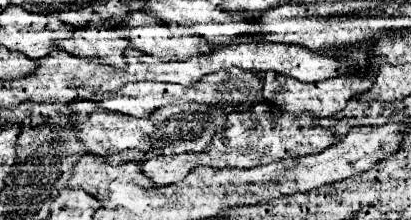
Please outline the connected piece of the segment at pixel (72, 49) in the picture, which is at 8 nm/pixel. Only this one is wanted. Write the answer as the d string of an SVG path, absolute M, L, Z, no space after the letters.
M87 29L85 37L65 39L59 41L57 45L75 57L97 59L115 69L125 69L127 61L123 53L129 49L129 43L131 43L129 35L123 33L123 29L101 29L101 31Z

